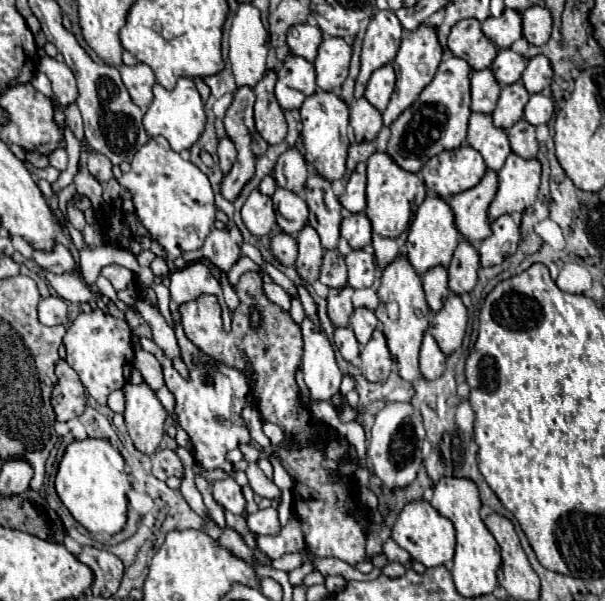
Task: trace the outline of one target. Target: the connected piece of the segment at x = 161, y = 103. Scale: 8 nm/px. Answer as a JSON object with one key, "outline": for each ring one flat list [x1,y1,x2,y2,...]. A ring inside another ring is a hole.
{"outline":[[181,78,173,90,165,90,161,84,153,86,153,102,143,116,143,126,149,136,163,136,169,140,175,152,191,148,205,128,205,110,203,100,191,78]]}

